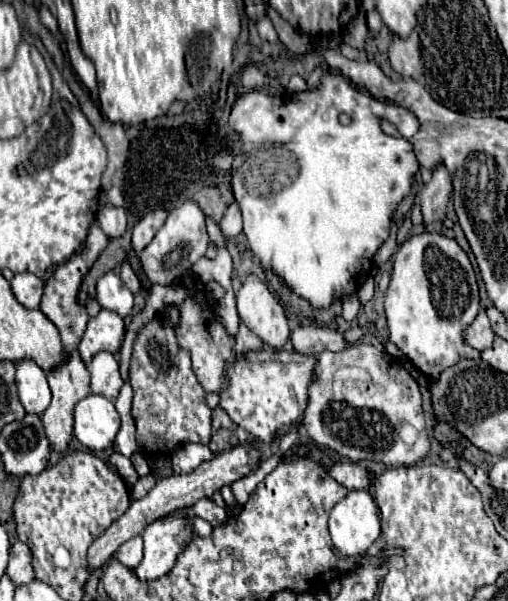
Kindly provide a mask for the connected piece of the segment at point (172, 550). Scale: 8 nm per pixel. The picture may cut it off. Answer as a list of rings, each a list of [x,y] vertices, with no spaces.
[[[165,517],[145,527],[145,557],[131,569],[139,581],[155,581],[161,575],[167,575],[175,565],[179,551],[191,539],[191,525],[187,517]]]

